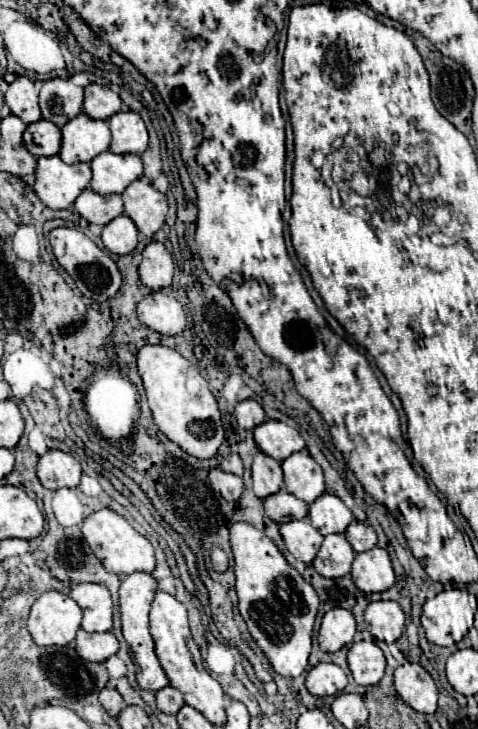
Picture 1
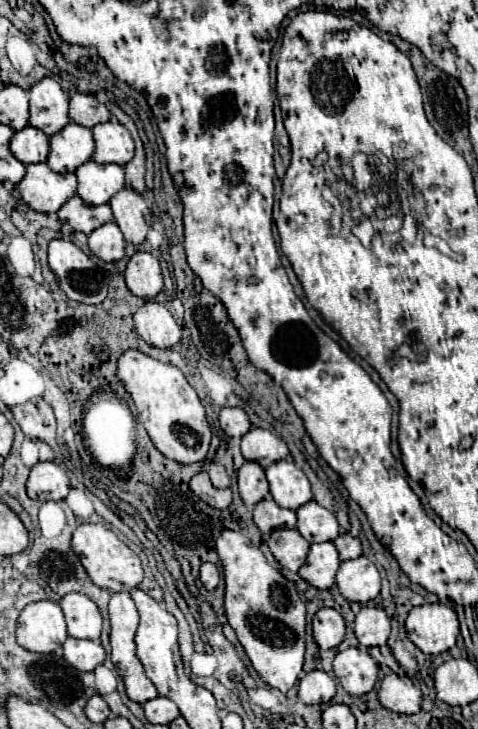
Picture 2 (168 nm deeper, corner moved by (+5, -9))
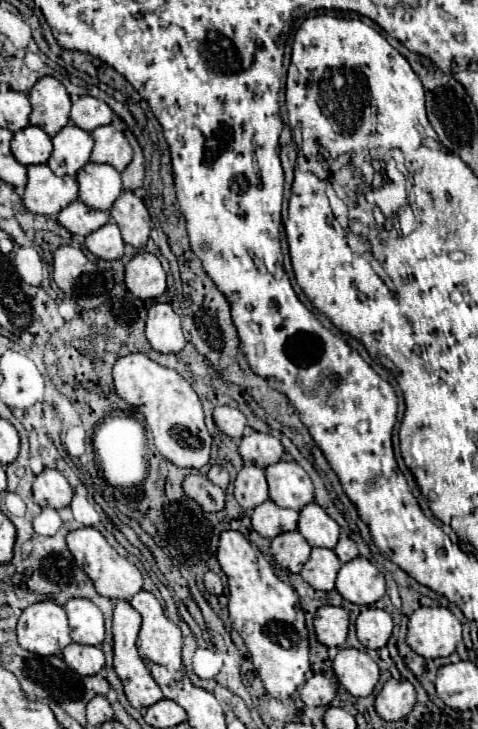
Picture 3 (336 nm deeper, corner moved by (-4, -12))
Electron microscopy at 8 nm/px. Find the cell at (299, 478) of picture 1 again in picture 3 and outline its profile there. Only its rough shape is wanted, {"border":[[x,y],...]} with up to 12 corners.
{"border":[[296,462],[266,468],[270,500],[302,510],[314,500],[314,484]]}

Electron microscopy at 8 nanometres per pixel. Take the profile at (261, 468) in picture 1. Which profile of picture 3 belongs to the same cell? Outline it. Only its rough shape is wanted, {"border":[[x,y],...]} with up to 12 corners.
{"border":[[246,464],[234,482],[242,508],[254,510],[268,500],[262,468]]}

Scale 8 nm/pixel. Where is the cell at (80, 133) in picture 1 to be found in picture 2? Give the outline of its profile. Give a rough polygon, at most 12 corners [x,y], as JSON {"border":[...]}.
{"border":[[69,121],[51,135],[45,163],[73,173],[91,159],[91,129]]}

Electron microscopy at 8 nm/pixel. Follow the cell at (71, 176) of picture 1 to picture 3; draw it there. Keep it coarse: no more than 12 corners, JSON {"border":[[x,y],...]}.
{"border":[[28,166],[24,204],[52,216],[78,198],[74,176]]}

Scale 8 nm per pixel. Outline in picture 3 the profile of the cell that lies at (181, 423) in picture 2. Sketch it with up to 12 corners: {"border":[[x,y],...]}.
{"border":[[146,354],[114,364],[118,396],[140,408],[172,464],[210,460],[198,394]]}

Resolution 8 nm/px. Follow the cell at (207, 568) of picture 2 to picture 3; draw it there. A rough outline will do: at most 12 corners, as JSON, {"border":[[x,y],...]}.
{"border":[[206,572],[206,592],[220,596],[224,590],[220,576]]}

